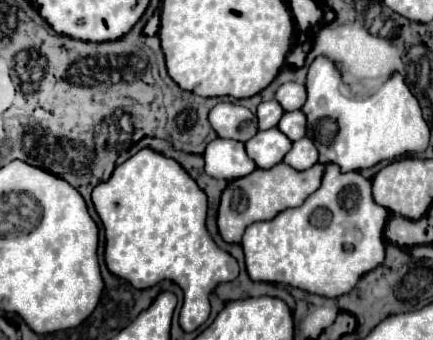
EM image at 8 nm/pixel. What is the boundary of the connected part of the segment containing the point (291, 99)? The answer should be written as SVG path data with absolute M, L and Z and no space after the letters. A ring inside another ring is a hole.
M285 83L275 93L275 101L283 107L283 111L297 111L297 109L301 109L305 99L307 99L305 85L299 85L299 83Z

